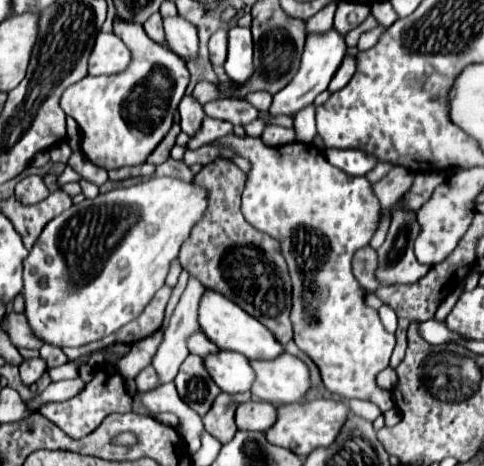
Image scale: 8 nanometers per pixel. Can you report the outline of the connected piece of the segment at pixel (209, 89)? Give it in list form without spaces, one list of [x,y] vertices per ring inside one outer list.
[[[201,81],[201,83],[197,83],[197,87],[195,87],[195,91],[193,91],[193,97],[195,97],[201,105],[205,105],[205,103],[209,103],[209,101],[221,99],[221,93],[219,93],[217,85],[213,85],[213,83],[207,81]]]

